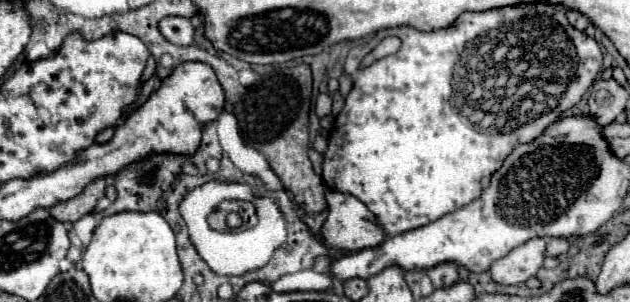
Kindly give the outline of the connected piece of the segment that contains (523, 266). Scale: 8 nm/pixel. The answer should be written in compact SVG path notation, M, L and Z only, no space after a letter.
M533 238L515 250L511 250L505 258L493 262L489 274L497 284L515 286L525 284L529 278L537 274L545 258L545 238Z

